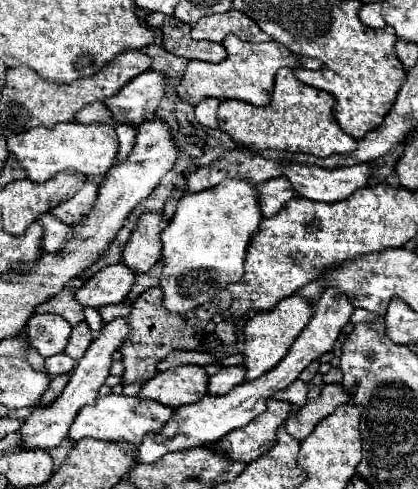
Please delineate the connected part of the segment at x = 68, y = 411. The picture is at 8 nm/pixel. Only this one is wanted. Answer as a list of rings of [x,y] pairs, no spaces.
[[[115,318],[109,324],[103,326],[101,334],[97,340],[91,342],[89,350],[85,352],[85,356],[77,362],[77,368],[71,372],[69,384],[65,386],[65,390],[61,392],[61,396],[49,404],[37,404],[33,414],[23,422],[21,426],[21,446],[25,448],[57,448],[61,444],[61,440],[67,436],[69,426],[73,424],[73,418],[77,416],[77,410],[81,410],[81,406],[85,404],[93,404],[99,396],[99,388],[103,386],[105,378],[109,376],[109,368],[113,362],[113,352],[121,348],[121,342],[125,338],[125,334],[129,332],[129,324],[125,318]]]

